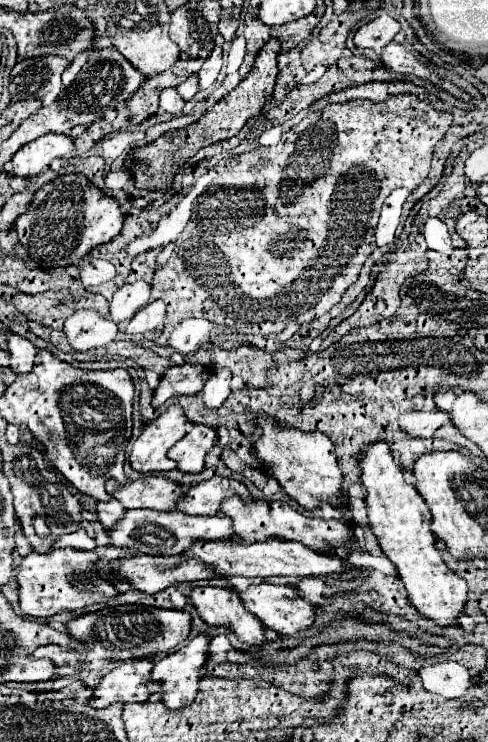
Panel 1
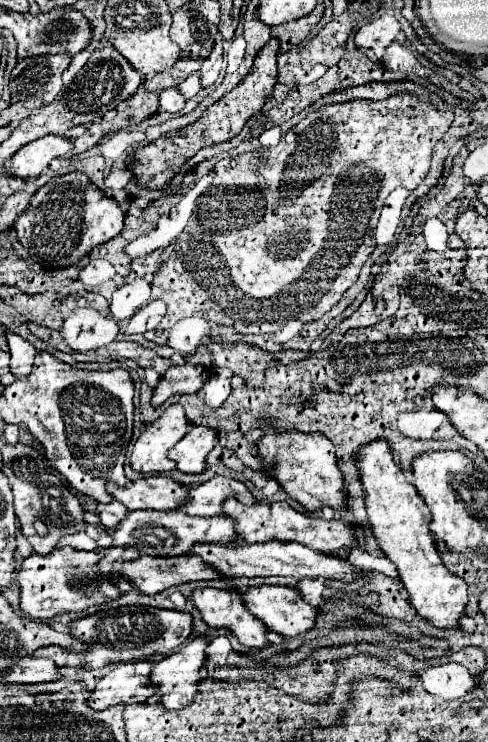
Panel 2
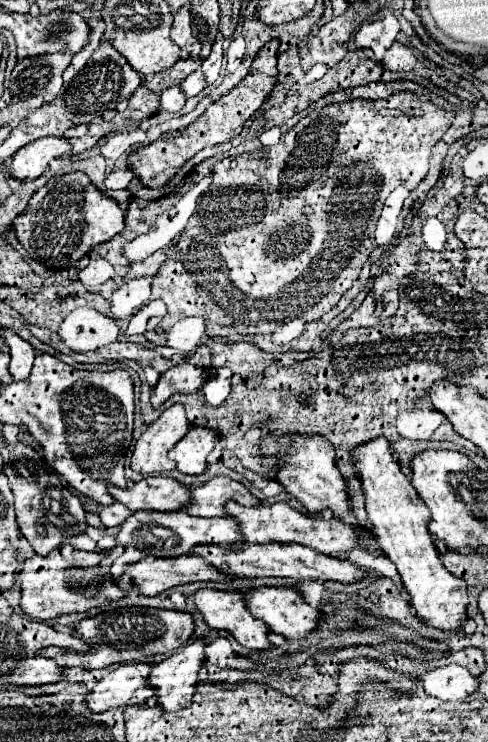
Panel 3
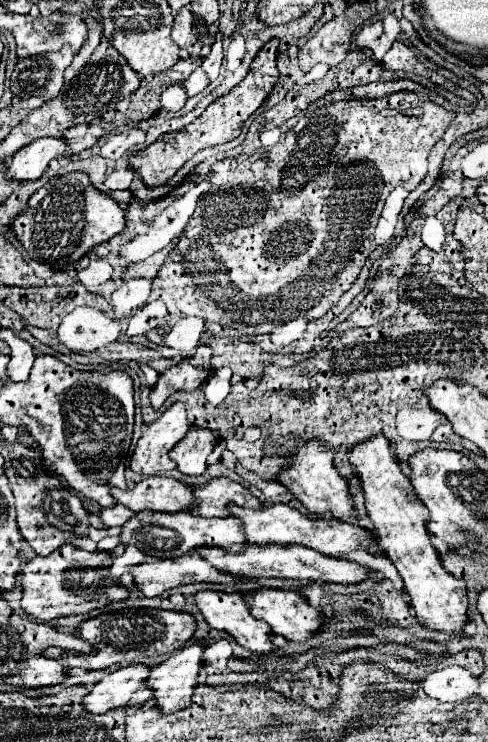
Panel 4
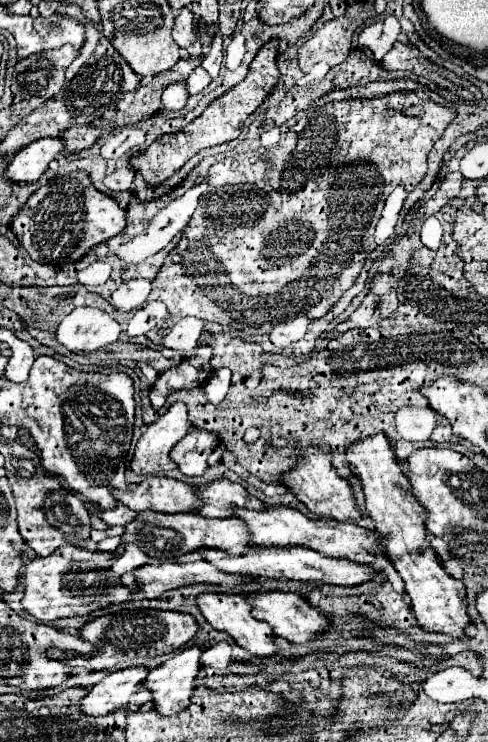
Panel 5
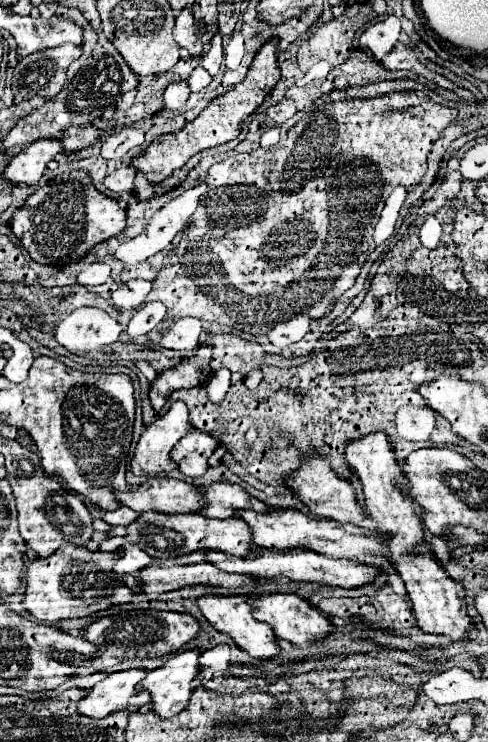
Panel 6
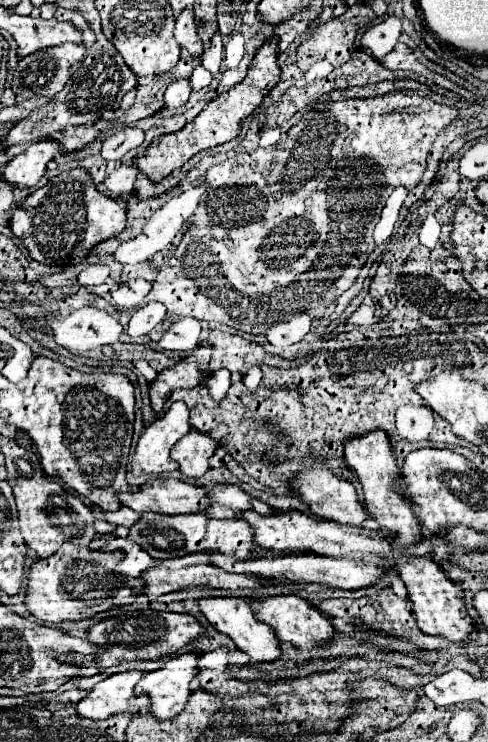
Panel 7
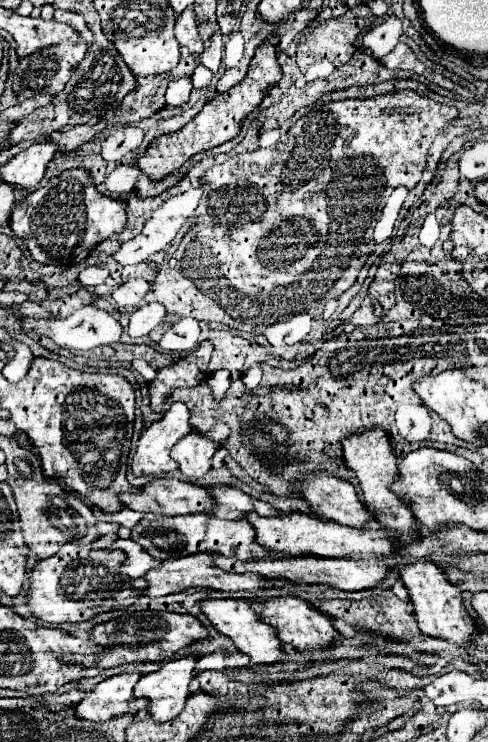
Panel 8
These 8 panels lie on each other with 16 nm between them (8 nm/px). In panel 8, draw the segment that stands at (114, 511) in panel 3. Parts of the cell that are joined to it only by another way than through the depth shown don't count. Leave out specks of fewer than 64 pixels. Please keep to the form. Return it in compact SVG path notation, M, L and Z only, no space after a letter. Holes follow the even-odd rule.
M124 508L124 512L106 514L106 518L108 518L108 522L118 522L120 526L132 530L132 528L144 518L144 514L138 514L138 512L134 512L134 510L130 510L130 508Z

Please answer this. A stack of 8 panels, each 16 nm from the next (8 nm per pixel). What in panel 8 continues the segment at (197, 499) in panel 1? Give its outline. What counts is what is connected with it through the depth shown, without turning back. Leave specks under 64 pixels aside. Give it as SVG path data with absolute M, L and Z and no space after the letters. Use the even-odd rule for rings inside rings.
M214 486L212 488L214 500L216 500L216 508L214 508L214 516L218 518L226 518L226 520L240 520L250 512L256 512L260 516L280 516L280 510L276 510L272 504L256 500L244 492L240 492L238 488L232 486Z

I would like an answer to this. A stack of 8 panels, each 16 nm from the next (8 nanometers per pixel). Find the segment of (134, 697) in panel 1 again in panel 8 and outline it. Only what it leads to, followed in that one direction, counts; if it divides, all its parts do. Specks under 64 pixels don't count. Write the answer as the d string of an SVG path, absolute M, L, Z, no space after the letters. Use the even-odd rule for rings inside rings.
M126 672L100 682L76 706L76 716L90 722L108 722L124 714L136 714L140 710L146 710L148 702L132 696L138 680L140 674Z

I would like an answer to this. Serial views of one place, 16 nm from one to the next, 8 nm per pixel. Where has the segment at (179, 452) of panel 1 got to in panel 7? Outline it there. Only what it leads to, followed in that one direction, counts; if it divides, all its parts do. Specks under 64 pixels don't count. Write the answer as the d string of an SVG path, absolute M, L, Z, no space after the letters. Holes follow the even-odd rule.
M190 430L170 452L172 460L178 462L180 472L188 478L200 478L210 468L210 456L220 444L198 430Z

